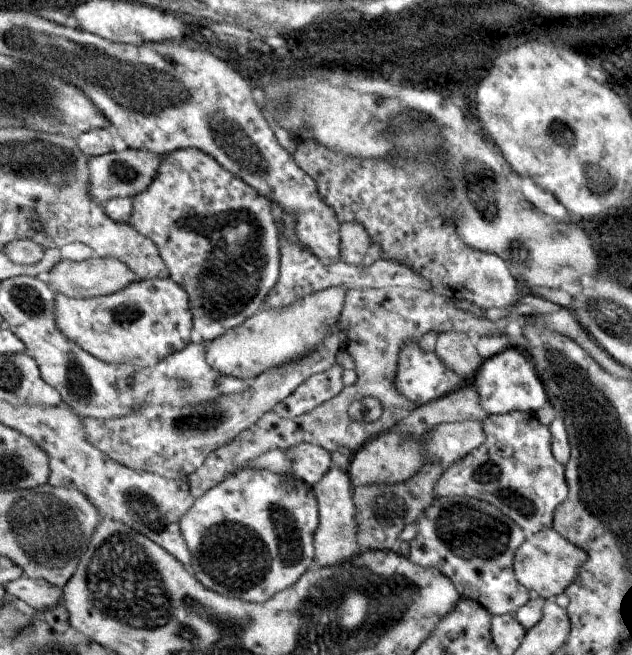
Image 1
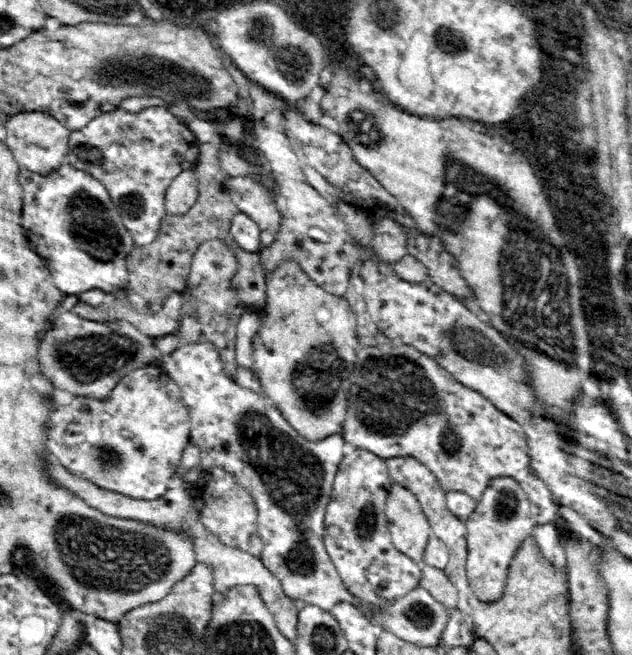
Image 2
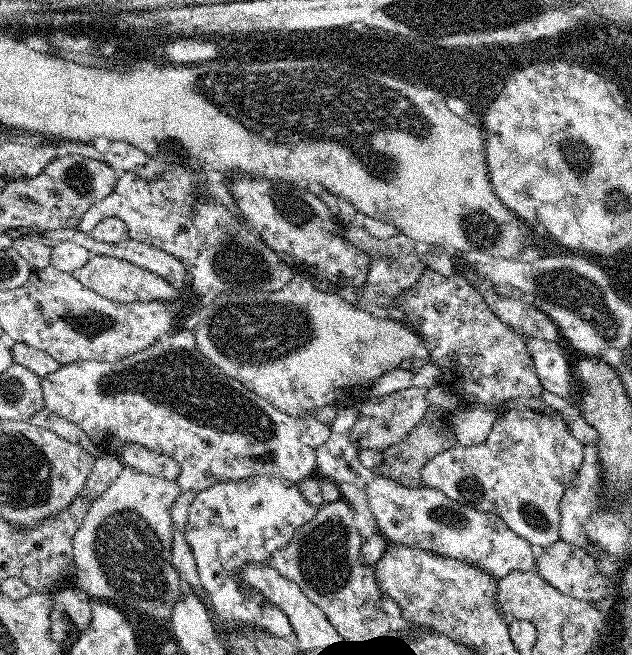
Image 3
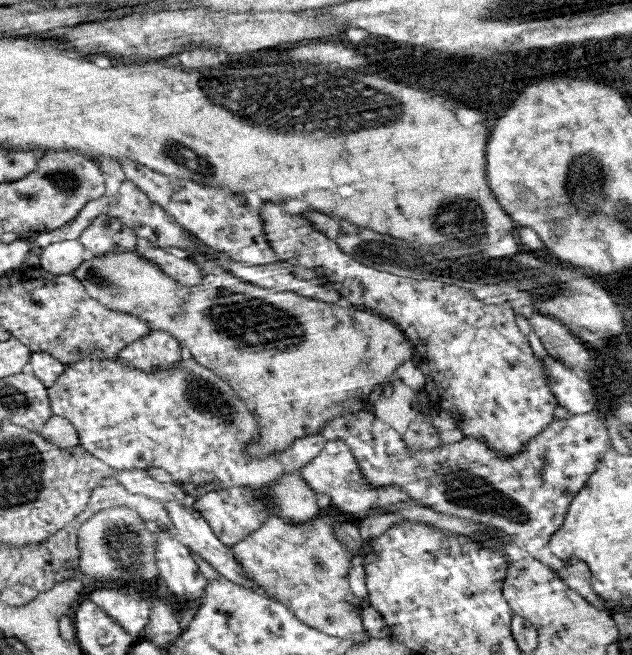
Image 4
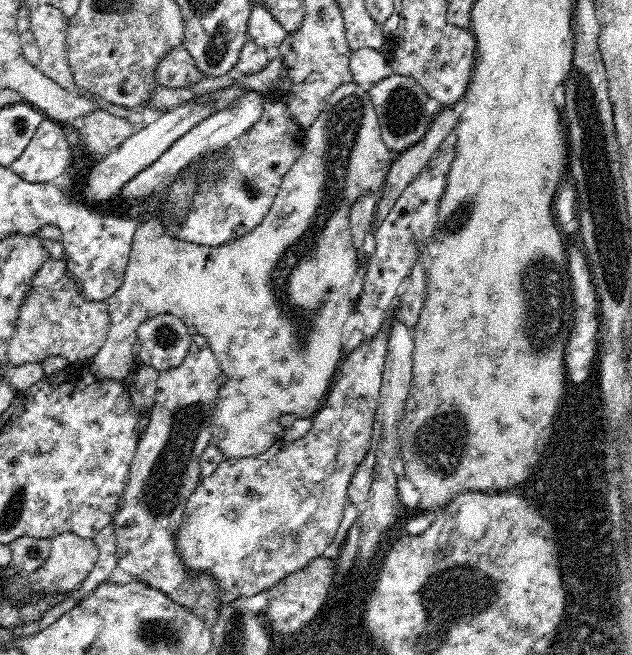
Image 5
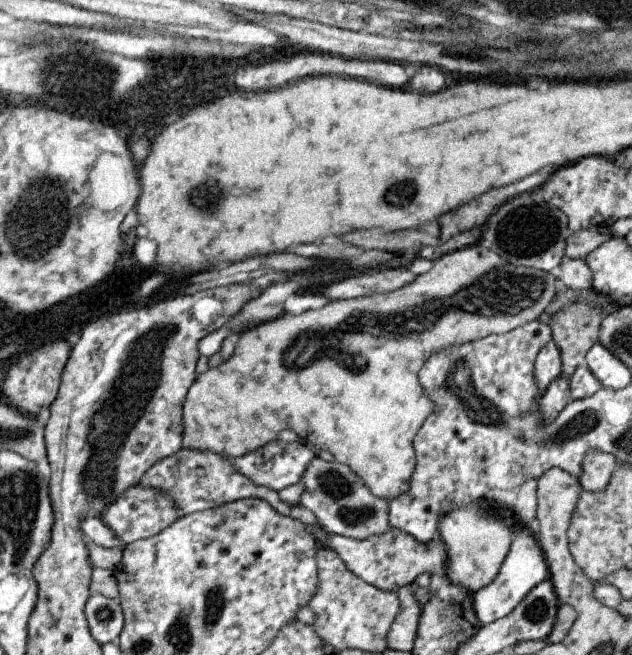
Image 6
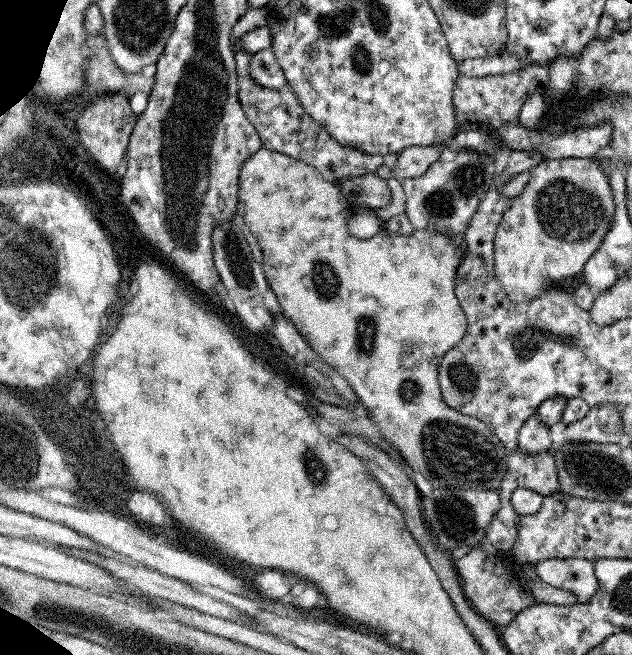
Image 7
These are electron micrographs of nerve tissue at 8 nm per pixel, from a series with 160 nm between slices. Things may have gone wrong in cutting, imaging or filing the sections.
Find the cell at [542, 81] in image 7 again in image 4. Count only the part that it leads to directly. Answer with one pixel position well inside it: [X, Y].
[303, 566]

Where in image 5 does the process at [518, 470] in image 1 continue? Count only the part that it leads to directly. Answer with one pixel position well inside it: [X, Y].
[165, 472]

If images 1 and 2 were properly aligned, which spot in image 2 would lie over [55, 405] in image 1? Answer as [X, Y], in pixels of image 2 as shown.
[293, 599]

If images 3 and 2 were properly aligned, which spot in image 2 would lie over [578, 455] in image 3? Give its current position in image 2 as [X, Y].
[136, 97]

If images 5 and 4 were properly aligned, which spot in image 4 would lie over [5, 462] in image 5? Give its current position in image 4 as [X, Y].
[432, 646]

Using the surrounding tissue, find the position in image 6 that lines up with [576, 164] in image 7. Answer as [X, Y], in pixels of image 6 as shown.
[458, 599]

